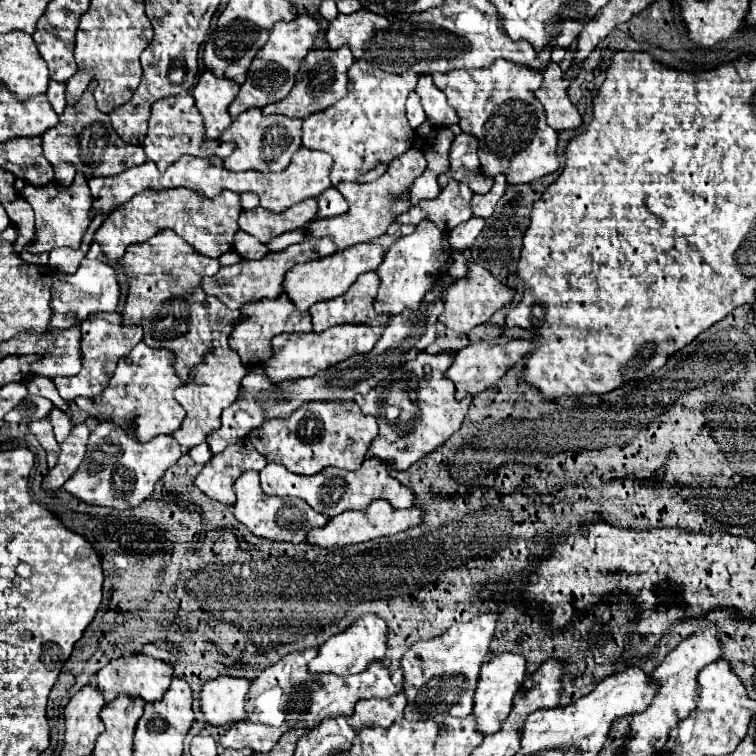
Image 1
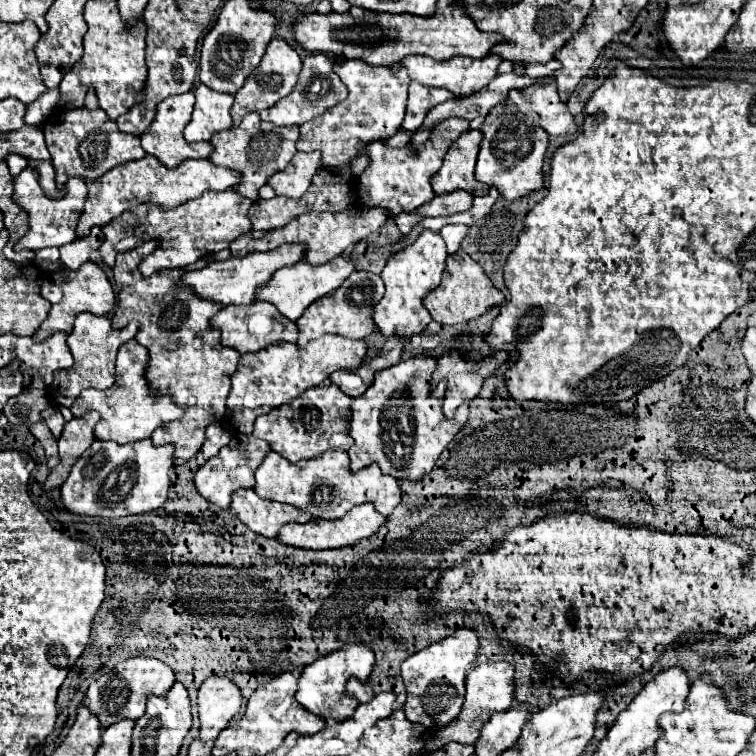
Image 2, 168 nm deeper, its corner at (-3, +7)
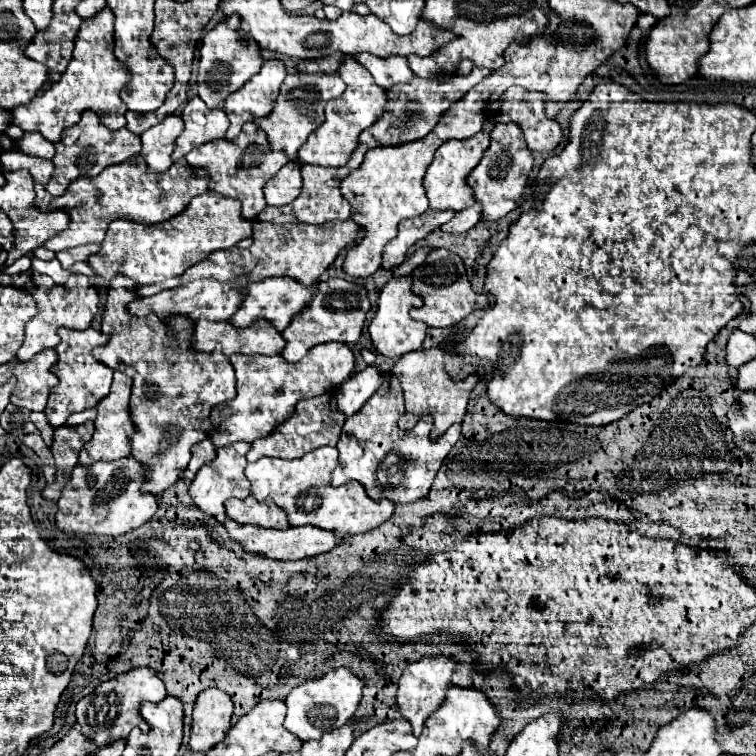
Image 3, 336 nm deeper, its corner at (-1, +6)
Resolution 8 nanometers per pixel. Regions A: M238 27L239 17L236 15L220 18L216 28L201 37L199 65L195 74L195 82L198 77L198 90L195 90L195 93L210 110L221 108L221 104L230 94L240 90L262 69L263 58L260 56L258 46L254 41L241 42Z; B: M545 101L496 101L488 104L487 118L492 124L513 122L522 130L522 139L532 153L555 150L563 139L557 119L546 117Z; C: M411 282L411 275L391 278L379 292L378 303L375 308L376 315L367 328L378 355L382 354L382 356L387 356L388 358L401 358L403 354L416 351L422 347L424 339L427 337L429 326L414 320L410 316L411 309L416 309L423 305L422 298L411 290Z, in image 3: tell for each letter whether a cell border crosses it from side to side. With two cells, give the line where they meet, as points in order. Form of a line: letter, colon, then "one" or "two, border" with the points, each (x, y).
A: one
B: one
C: one

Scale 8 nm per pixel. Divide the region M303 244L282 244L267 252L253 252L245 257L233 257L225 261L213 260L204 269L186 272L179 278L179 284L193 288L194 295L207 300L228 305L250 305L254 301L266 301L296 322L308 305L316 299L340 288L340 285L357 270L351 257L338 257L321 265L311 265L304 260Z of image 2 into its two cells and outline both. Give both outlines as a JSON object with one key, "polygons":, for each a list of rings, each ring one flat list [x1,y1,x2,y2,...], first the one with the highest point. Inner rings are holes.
{"polygons":[[[282,244,267,252,253,252,245,257,233,257,225,261,213,260,204,269,186,272,179,278,179,284,187,284,193,288,194,295,207,300,228,305,250,305,257,301,256,290,266,285,272,279,275,271,294,265,304,260,305,246,303,244]],[[340,256,321,265,311,265,308,261,303,260,294,265,277,269,270,282,256,290,256,299,272,303,284,317,296,322,308,305,314,303,316,299,336,291,356,270,356,264,351,257]]]}

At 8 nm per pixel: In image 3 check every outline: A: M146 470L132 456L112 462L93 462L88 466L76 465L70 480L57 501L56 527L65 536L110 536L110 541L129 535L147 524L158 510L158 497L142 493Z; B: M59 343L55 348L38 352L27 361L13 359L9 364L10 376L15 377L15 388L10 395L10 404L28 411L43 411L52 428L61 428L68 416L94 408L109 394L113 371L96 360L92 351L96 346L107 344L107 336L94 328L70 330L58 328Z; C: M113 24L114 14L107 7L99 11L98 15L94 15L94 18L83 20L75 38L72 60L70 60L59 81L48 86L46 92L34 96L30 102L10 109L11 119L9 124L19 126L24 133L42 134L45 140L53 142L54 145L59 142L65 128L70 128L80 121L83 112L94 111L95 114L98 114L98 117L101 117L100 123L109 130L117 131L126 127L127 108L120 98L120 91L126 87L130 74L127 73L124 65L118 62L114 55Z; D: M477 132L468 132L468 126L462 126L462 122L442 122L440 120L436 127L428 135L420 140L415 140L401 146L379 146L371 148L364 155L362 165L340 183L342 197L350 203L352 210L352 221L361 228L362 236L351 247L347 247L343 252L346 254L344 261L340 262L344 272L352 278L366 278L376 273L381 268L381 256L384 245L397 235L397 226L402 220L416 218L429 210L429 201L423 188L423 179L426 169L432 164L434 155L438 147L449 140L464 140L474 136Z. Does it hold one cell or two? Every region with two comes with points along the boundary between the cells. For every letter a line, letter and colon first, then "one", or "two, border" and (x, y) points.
A: one
B: two, border (54, 348), (56, 360), (52, 373), (57, 383), (50, 391), (43, 411)
C: one
D: one

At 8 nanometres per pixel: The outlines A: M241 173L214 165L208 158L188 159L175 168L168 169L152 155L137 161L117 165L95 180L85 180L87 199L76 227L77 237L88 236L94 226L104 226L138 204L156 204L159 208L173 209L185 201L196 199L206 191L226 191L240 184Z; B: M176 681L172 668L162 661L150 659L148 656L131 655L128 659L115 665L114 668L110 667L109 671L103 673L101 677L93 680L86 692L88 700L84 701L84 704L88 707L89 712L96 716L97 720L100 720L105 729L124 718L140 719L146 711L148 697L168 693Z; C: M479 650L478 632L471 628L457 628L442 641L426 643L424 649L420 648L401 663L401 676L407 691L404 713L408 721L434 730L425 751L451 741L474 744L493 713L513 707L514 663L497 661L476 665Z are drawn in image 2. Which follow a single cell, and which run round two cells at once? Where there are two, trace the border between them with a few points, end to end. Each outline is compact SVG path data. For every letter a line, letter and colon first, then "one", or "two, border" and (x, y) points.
A: one
B: one
C: two, border (475, 664), (466, 673), (464, 678), (462, 708), (446, 724), (433, 729)

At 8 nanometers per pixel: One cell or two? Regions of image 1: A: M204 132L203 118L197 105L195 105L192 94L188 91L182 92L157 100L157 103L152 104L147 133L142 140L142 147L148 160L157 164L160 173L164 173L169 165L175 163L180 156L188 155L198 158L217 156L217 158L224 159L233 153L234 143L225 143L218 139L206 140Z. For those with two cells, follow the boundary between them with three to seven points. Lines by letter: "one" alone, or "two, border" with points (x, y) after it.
A: one

